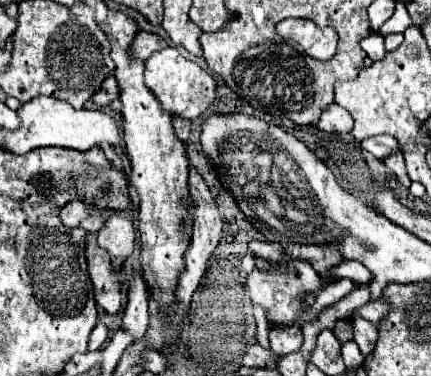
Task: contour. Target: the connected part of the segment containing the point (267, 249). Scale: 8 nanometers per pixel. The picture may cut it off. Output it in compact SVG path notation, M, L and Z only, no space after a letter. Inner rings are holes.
M250 239L248 249L254 251L256 255L264 257L264 259L272 259L274 263L282 263L280 271L262 273L262 271L254 269L252 275L246 281L252 305L260 305L264 309L264 313L266 313L266 319L272 325L296 325L296 327L302 327L304 323L312 323L312 321L318 319L318 315L326 307L334 305L336 301L346 297L356 287L353 281L348 278L324 285L320 275L314 271L314 267L310 263L292 263L288 257L284 257L284 253L282 253L284 249L282 249L280 243ZM306 295L314 295L314 303L312 305L304 305L304 297Z

